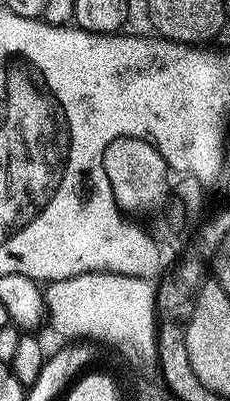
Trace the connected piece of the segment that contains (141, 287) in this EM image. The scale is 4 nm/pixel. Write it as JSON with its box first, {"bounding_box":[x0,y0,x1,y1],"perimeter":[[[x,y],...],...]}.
{"bounding_box":[42,273,156,353],"perimeter":[[[83,273],[70,279],[47,282],[42,294],[46,321],[48,319],[68,339],[91,339],[109,346],[114,341],[120,341],[120,345],[132,345],[132,349],[140,349],[140,353],[152,353],[152,342],[156,340],[156,287],[149,278],[121,273]]]}

